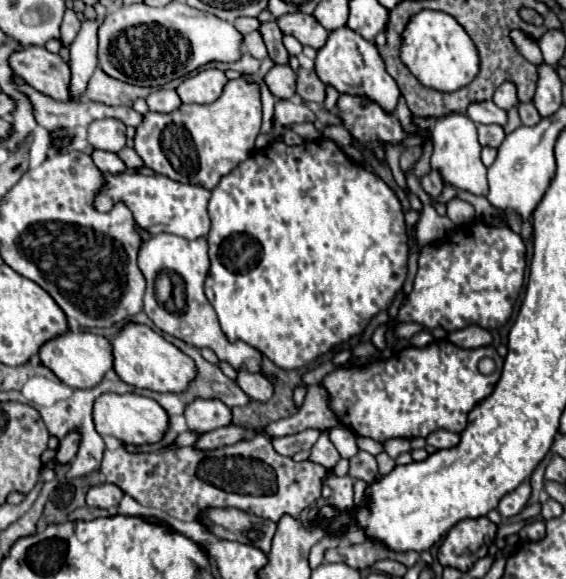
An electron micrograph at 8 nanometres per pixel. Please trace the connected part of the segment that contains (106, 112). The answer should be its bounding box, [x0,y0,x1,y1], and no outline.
[17,80,143,155]

